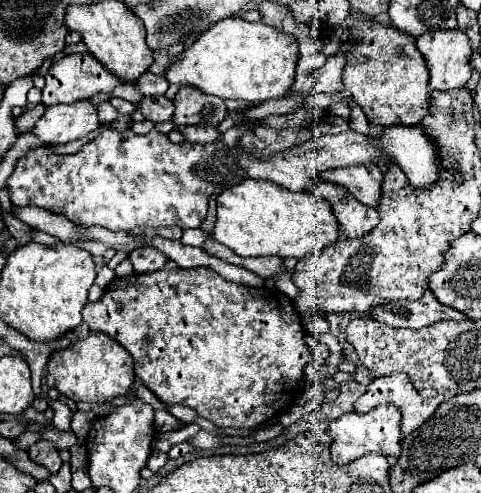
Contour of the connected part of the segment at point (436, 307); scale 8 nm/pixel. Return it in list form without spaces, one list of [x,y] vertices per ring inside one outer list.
[[[431,290],[423,294],[417,302],[399,302],[393,306],[377,306],[371,316],[393,328],[423,328],[441,320],[463,320],[465,316],[457,314],[457,310],[447,308],[437,302]]]

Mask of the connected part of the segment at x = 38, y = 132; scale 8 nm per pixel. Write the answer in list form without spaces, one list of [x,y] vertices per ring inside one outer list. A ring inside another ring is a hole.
[[[77,100],[73,104],[55,104],[35,122],[31,132],[43,142],[67,144],[99,128],[97,106],[91,100]]]

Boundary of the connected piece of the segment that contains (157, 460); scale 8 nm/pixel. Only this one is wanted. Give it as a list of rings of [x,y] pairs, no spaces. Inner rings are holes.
[[[153,452],[148,458],[147,467],[152,472],[157,472],[159,468],[162,468],[169,460],[168,454],[164,452]]]

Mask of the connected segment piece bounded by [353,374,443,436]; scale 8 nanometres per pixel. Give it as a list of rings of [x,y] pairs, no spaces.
[[[389,374],[375,378],[367,386],[367,392],[355,400],[353,408],[355,412],[367,412],[379,404],[397,406],[403,416],[401,428],[407,436],[425,420],[429,420],[441,402],[443,398],[423,398],[421,394],[417,394],[407,374]]]

